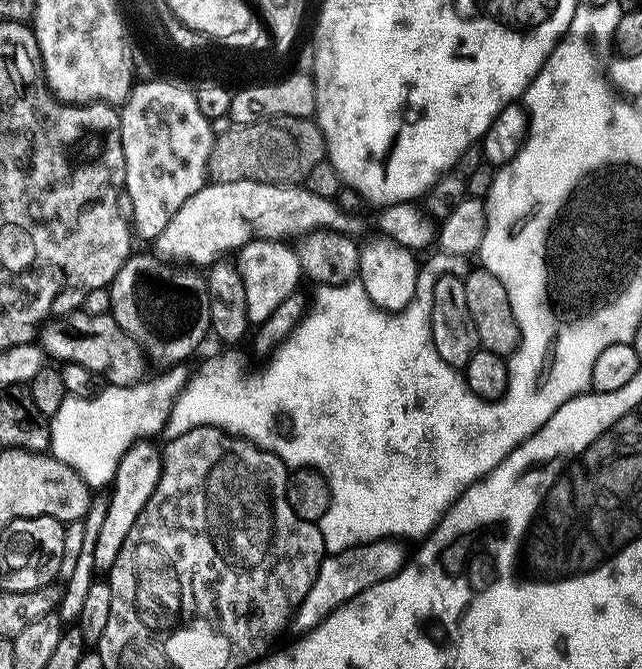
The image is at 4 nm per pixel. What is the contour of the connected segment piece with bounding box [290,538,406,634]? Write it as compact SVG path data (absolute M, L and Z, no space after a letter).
M389 538L375 540L369 544L355 544L353 548L325 555L312 579L312 585L292 613L290 628L293 628L296 634L310 632L335 608L349 604L355 596L362 594L370 586L389 580L391 576L397 576L406 563L406 552L404 556L403 547L405 548L405 545L399 539Z

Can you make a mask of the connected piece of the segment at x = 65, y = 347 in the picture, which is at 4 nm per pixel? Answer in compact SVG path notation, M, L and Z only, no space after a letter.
M83 310L76 311L68 314L73 316L68 316L65 320L53 319L43 325L38 340L45 353L51 359L53 356L56 359L53 361L56 362L86 366L86 370L99 374L109 385L118 388L135 385L146 360L140 348L124 333L122 326L118 326L111 314L89 316Z

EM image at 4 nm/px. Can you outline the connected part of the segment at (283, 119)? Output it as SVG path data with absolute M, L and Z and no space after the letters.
M278 116L267 120L255 120L253 124L232 124L224 133L216 136L216 145L212 148L210 176L218 183L257 180L260 183L280 185L303 185L310 170L326 158L326 145L320 125L307 116Z

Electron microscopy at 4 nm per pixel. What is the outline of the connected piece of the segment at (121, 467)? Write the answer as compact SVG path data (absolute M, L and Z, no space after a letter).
M148 438L137 440L124 451L124 457L116 464L116 476L110 485L112 497L107 497L106 518L102 518L102 528L98 530L98 542L94 542L94 562L97 569L107 570L116 561L118 550L122 550L122 542L126 542L126 534L130 534L130 526L134 526L150 494L154 494L158 486L162 452L152 443L153 441Z

